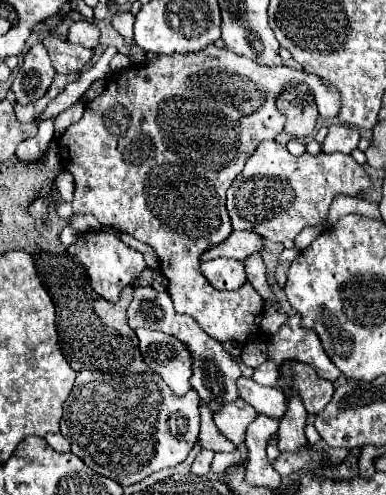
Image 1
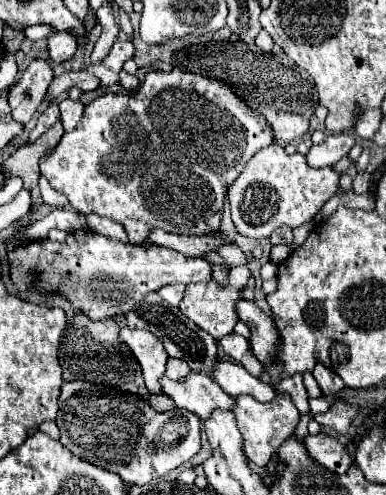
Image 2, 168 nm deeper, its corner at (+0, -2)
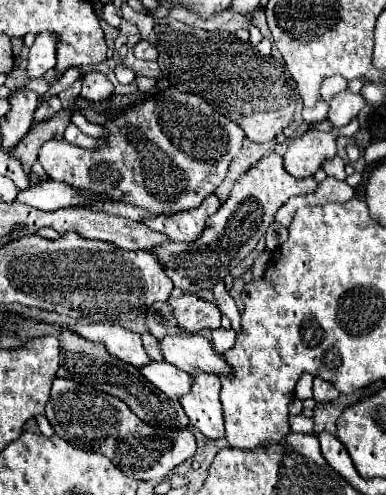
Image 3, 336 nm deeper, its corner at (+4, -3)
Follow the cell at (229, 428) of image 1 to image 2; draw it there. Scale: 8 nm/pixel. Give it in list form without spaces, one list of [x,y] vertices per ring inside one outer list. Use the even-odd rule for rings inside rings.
[[[190,371],[184,379],[172,381],[166,375],[160,379],[162,393],[168,395],[176,407],[196,413],[200,419],[208,417],[214,407],[232,409],[232,397],[228,397],[220,385],[216,385],[208,375]]]

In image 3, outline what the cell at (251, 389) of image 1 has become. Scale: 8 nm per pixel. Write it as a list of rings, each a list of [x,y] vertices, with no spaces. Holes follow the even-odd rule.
[[[200,334],[166,336],[160,340],[160,348],[166,362],[178,366],[190,376],[216,374],[232,378],[232,366],[228,366],[228,362],[224,362],[224,358],[216,354],[210,342]]]

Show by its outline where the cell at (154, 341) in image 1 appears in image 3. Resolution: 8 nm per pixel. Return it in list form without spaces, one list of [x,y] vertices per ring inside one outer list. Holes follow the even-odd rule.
[[[90,324],[90,326],[68,326],[70,330],[74,330],[76,334],[84,336],[86,340],[94,340],[94,342],[104,342],[106,350],[140,368],[146,366],[152,358],[146,354],[144,346],[142,346],[142,336],[136,332],[130,332],[122,326],[112,326],[112,324]]]

